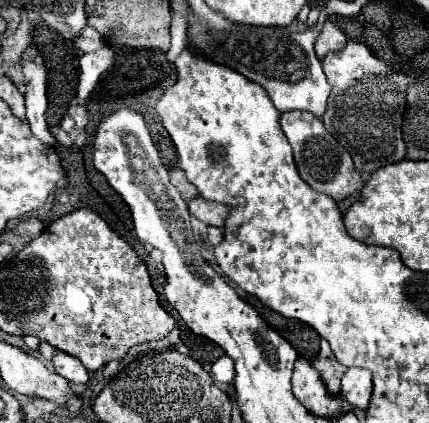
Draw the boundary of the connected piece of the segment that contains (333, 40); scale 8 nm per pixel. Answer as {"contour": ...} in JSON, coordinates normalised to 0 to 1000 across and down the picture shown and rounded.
{"contour":[[[758,50],[748,78],[744,78],[739,97],[734,97],[739,135],[753,144],[762,125],[772,125],[772,121],[795,121],[804,106],[809,106],[804,78],[800,78],[786,59],[776,59],[772,50]]]}

